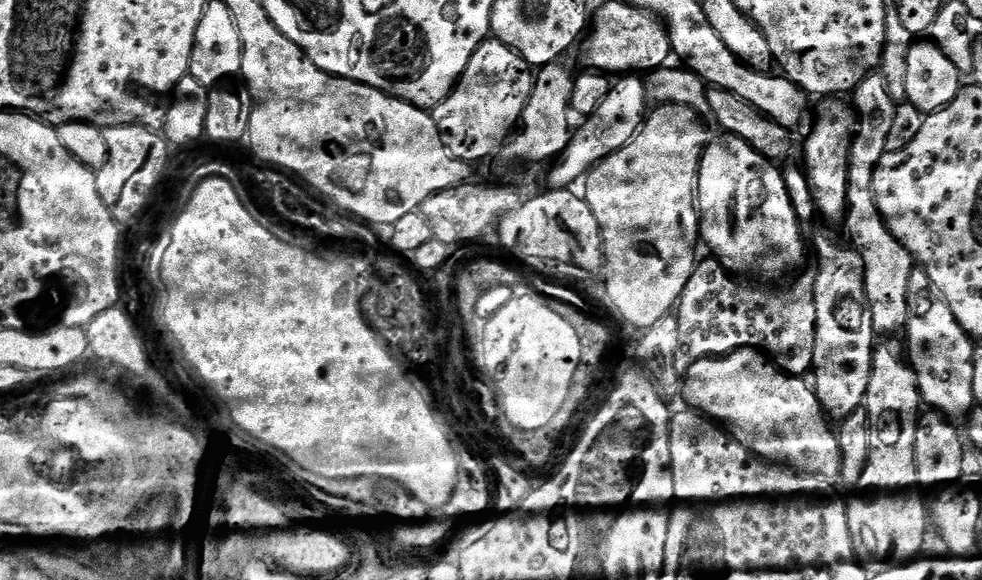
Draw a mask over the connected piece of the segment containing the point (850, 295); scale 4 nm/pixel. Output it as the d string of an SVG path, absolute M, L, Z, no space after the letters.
M832 236L821 242L816 256L820 259L820 265L814 268L818 322L810 376L824 415L841 422L864 403L864 395L870 386L872 349L877 343L878 333L872 329L868 313L862 258L851 246L840 248L839 242Z

